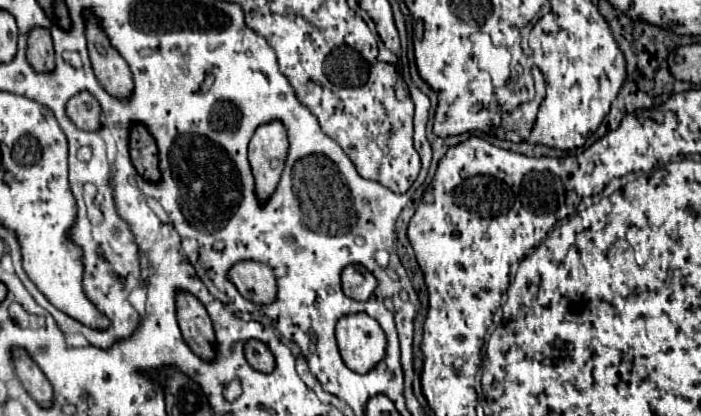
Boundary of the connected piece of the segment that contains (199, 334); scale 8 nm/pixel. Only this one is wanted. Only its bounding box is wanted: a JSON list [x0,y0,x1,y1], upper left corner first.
[177,292,215,360]

